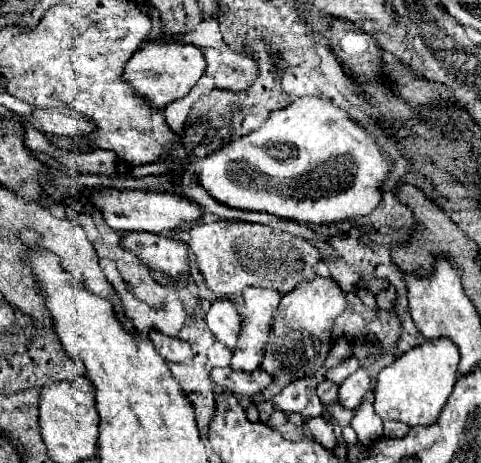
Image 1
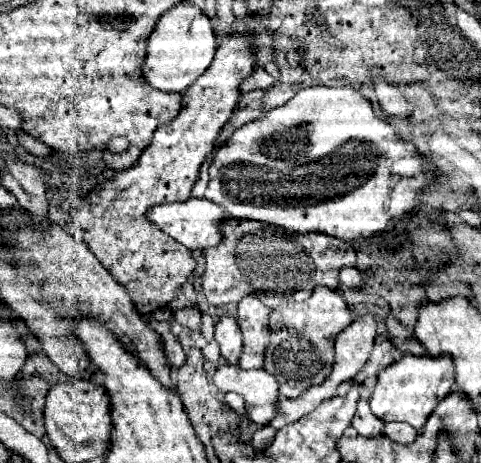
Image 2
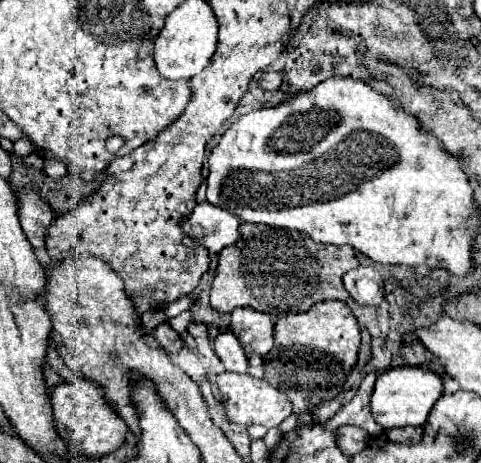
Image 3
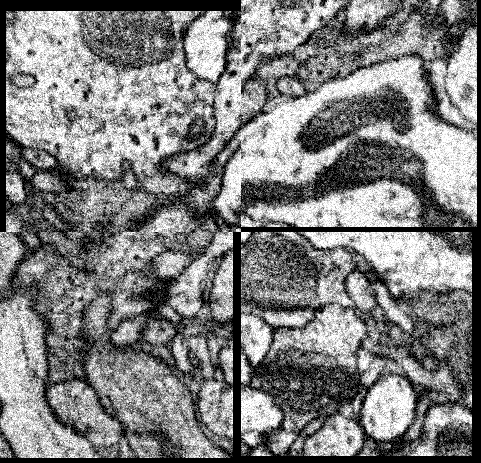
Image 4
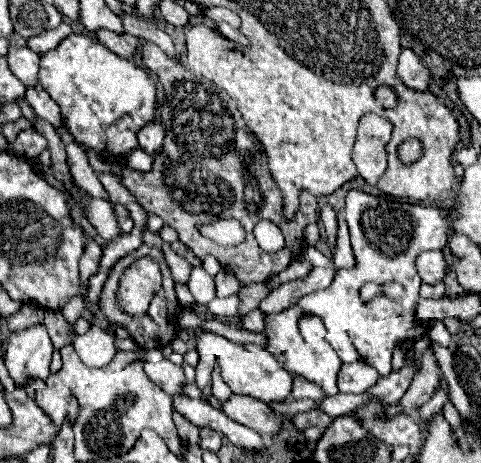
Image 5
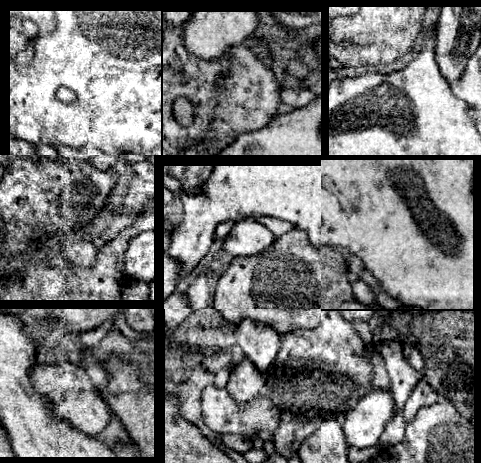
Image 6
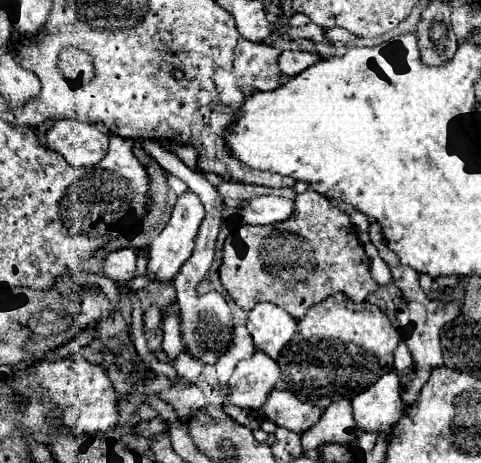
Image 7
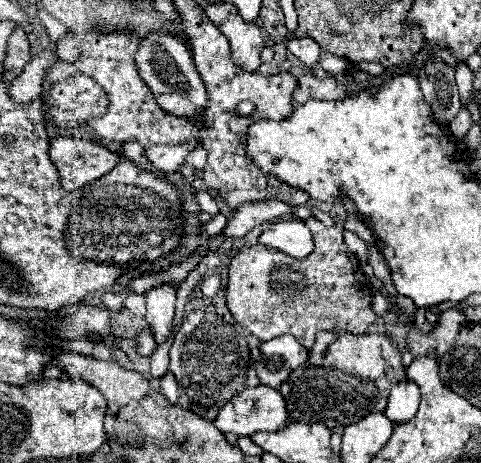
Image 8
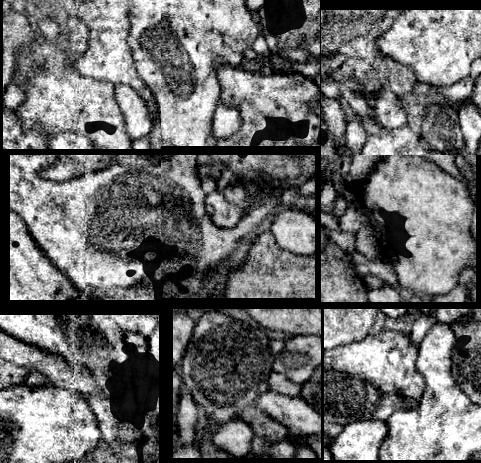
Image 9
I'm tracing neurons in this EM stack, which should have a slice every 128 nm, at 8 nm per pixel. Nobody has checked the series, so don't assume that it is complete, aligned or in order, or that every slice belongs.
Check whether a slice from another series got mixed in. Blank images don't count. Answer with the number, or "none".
5

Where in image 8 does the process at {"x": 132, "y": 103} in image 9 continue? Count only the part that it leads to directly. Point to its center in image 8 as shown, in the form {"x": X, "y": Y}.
{"x": 133, "y": 151}

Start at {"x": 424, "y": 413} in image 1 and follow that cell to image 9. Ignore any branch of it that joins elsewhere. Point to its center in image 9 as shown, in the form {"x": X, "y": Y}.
{"x": 357, "y": 449}

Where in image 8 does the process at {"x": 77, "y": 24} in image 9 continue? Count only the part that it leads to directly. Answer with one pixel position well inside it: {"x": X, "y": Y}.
{"x": 68, "y": 50}

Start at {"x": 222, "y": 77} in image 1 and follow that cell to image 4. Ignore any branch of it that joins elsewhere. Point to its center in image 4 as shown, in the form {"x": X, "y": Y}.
{"x": 291, "y": 87}

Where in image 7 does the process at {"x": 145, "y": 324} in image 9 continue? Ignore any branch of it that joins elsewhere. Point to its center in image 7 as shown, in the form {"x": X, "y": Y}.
{"x": 120, "y": 265}

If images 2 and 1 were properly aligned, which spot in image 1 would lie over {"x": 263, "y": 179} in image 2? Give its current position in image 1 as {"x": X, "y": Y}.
{"x": 263, "y": 179}

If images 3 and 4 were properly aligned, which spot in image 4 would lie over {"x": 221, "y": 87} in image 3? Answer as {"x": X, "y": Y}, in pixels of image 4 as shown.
{"x": 238, "y": 104}

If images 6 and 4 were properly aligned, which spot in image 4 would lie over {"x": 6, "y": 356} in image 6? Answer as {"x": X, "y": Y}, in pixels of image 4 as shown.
{"x": 16, "y": 369}

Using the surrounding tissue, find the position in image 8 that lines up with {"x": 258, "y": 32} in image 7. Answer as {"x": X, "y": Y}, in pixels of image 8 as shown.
{"x": 261, "y": 54}

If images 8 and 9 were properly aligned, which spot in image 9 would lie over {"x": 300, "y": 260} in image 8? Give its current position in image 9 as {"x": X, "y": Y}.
{"x": 294, "y": 249}

